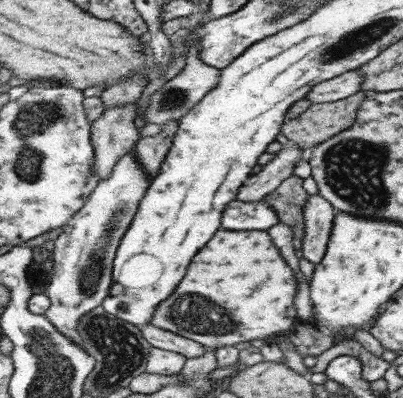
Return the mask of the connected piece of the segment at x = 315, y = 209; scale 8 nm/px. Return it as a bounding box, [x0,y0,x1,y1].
[302,194,338,264]

